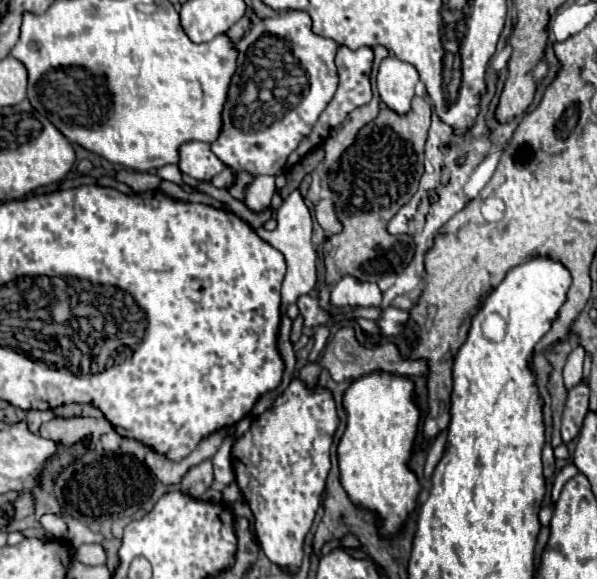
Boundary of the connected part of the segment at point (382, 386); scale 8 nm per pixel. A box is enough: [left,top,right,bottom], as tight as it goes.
[338,371,420,535]

